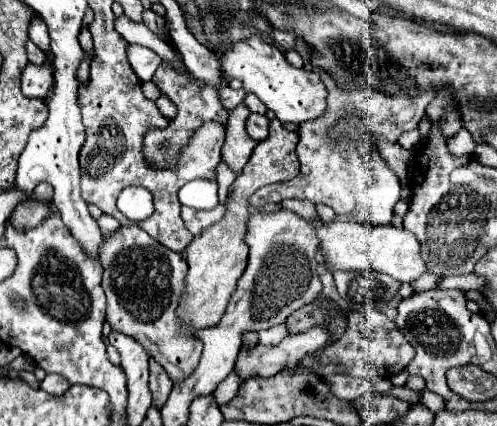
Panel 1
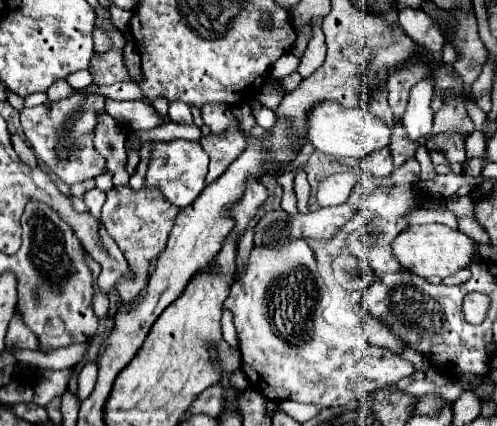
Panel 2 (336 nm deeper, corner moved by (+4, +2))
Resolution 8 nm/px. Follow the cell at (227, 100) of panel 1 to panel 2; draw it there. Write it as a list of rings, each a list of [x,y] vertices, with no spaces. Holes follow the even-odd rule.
[[[286,52],[282,58],[276,60],[276,64],[272,66],[272,76],[274,78],[284,78],[288,74],[292,74],[296,68],[298,68],[298,62],[300,62],[300,56],[294,54],[294,52]]]

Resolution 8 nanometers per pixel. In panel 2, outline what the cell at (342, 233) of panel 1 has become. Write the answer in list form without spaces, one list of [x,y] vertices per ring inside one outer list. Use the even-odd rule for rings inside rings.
[[[442,224],[410,226],[408,230],[404,230],[402,234],[398,234],[394,238],[392,248],[394,248],[394,254],[396,254],[398,262],[406,270],[410,270],[412,274],[418,274],[422,278],[452,276],[460,268],[468,268],[476,260],[476,240],[472,240],[470,236],[466,236],[458,230],[442,226]]]

